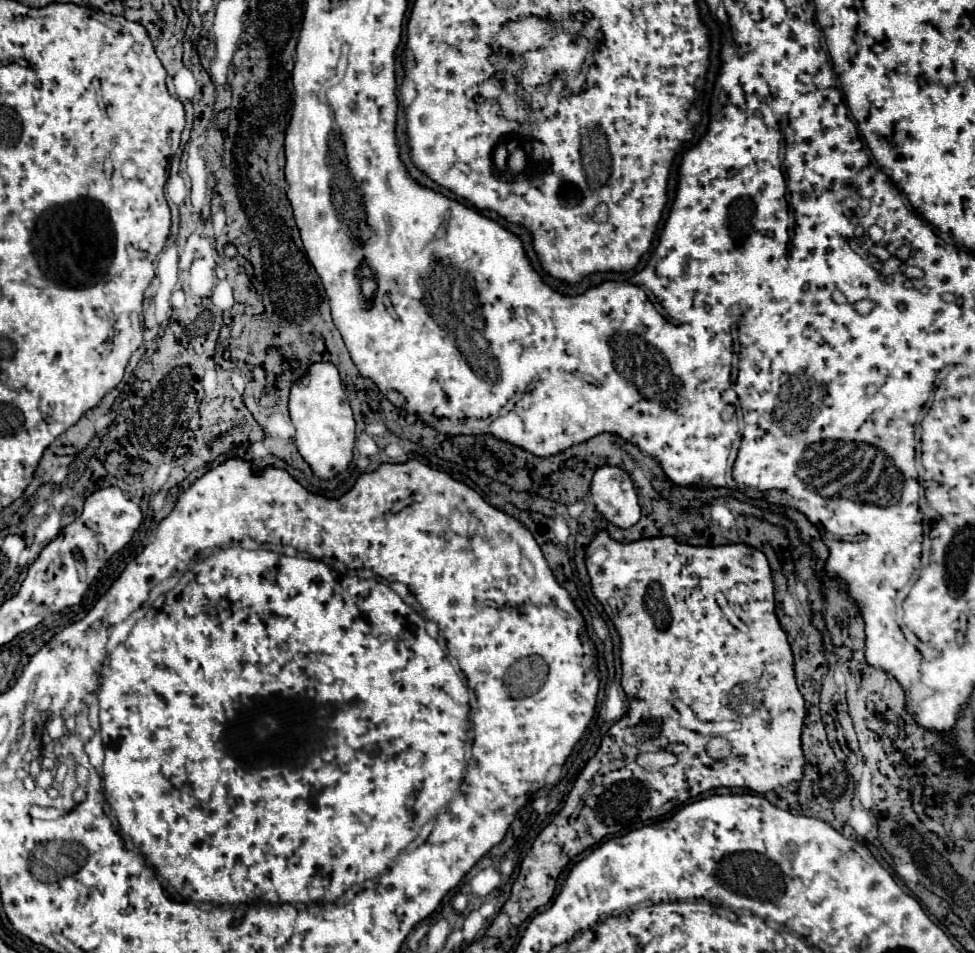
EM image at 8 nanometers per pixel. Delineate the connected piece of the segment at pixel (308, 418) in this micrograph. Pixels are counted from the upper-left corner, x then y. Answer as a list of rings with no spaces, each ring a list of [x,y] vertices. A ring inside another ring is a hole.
[[[315,363],[305,377],[295,381],[289,397],[289,413],[295,425],[297,451],[319,479],[331,479],[349,467],[355,445],[355,419],[333,363]]]

